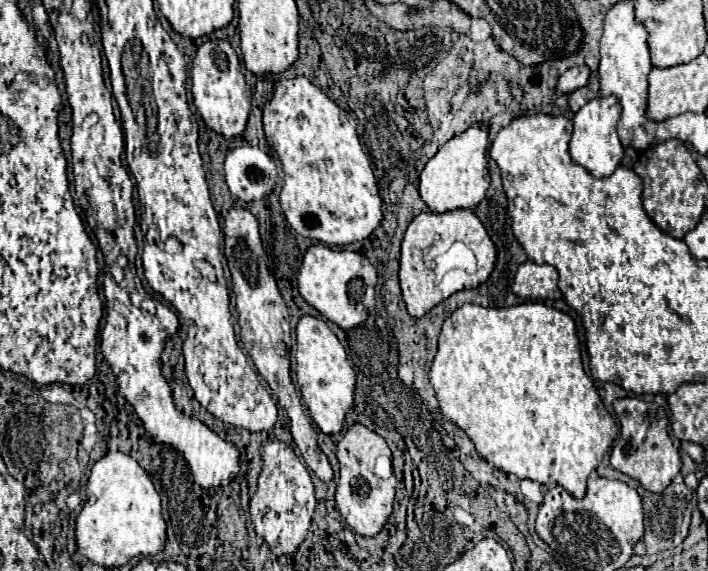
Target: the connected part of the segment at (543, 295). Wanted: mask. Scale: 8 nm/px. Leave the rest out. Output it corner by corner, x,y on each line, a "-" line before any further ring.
527,260
517,270
513,292
519,298
557,300
561,298
561,290
557,286
557,270
549,264
535,264

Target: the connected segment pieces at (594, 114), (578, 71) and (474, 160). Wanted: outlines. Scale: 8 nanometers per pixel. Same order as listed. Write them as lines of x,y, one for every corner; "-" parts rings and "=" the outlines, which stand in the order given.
615,96
593,98
579,112
573,114
573,136
569,142
569,154
575,164
583,166
589,174
597,178
611,176
615,168
621,164
623,146
617,136
619,116
621,116
621,106
=
577,66
577,68
569,68
565,74
559,76
557,80
557,92
561,94
571,94
581,86
587,86
589,82
589,68
587,66
=
473,124
465,132
457,134
449,142
445,142
439,152
425,164
419,176
419,192
425,204
433,212
449,212
457,208
475,210
477,204
485,198
489,188
487,176
487,124

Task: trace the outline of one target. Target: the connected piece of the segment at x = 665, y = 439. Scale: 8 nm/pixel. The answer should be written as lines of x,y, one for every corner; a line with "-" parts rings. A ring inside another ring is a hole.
619,398
613,404
621,422
621,434
611,452
611,466
631,478
635,478
649,492
663,492
681,470
679,452
669,438
669,418
665,410
655,402
641,398

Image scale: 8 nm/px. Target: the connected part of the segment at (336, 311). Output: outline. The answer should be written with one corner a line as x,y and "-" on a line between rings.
315,244
305,252
297,280
299,294
305,298
305,302
343,330
351,330
365,322
369,310
375,306
377,272
375,266
359,252

